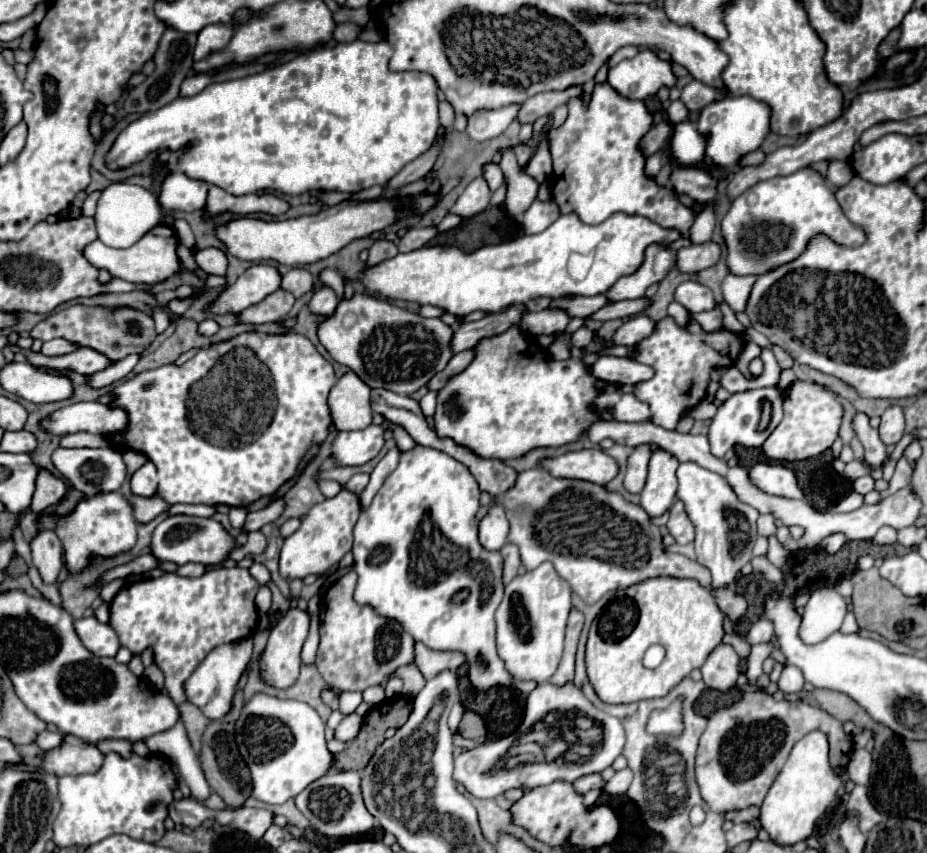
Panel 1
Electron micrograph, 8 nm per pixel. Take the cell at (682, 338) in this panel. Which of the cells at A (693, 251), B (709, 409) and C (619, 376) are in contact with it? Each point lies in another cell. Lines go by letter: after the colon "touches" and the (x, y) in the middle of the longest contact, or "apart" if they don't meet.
A: apart
B: touches (697, 404)
C: touches (643, 364)

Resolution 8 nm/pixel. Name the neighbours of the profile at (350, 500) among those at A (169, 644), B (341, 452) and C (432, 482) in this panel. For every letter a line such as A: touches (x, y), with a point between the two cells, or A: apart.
A: apart
B: apart
C: touches (353, 529)

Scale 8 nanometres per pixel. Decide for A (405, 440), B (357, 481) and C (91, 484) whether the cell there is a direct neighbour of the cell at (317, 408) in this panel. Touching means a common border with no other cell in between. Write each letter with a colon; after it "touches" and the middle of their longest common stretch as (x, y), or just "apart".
A: apart
B: apart
C: touches (115, 449)

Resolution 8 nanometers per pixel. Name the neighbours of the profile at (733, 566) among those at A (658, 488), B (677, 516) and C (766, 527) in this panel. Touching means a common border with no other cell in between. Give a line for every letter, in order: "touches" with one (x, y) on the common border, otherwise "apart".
A: touches (676, 479)
B: touches (688, 519)
C: touches (756, 525)

